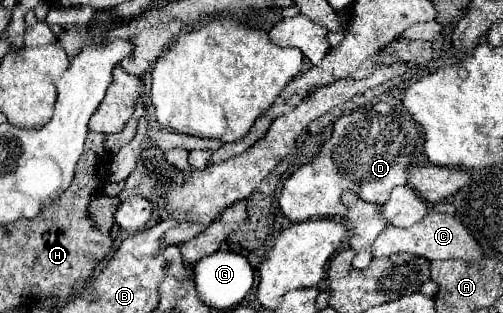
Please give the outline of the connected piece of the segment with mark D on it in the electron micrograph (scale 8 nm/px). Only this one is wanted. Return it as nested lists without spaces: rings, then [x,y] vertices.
[[[379,86],[359,92],[359,108],[341,116],[333,126],[333,136],[321,148],[317,158],[301,166],[285,182],[279,194],[279,208],[291,222],[311,218],[345,216],[341,194],[353,190],[367,202],[385,204],[395,186],[407,184],[411,156],[419,148],[421,130],[401,104],[393,104],[379,94]]]

